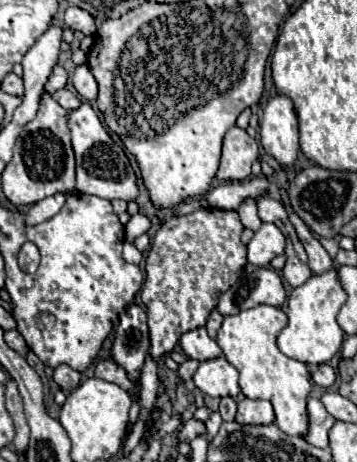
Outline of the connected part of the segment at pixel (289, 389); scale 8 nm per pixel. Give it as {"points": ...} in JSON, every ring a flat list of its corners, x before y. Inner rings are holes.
{"points":[[259,305,239,315,223,319,223,325,217,333,217,345,223,349,225,359,241,373,239,385,245,397,267,399,275,409,275,425,287,433,305,437,309,429,307,415,307,397,311,391,311,377,307,365,283,355,277,347,277,335,287,327,287,315,279,307]]}

